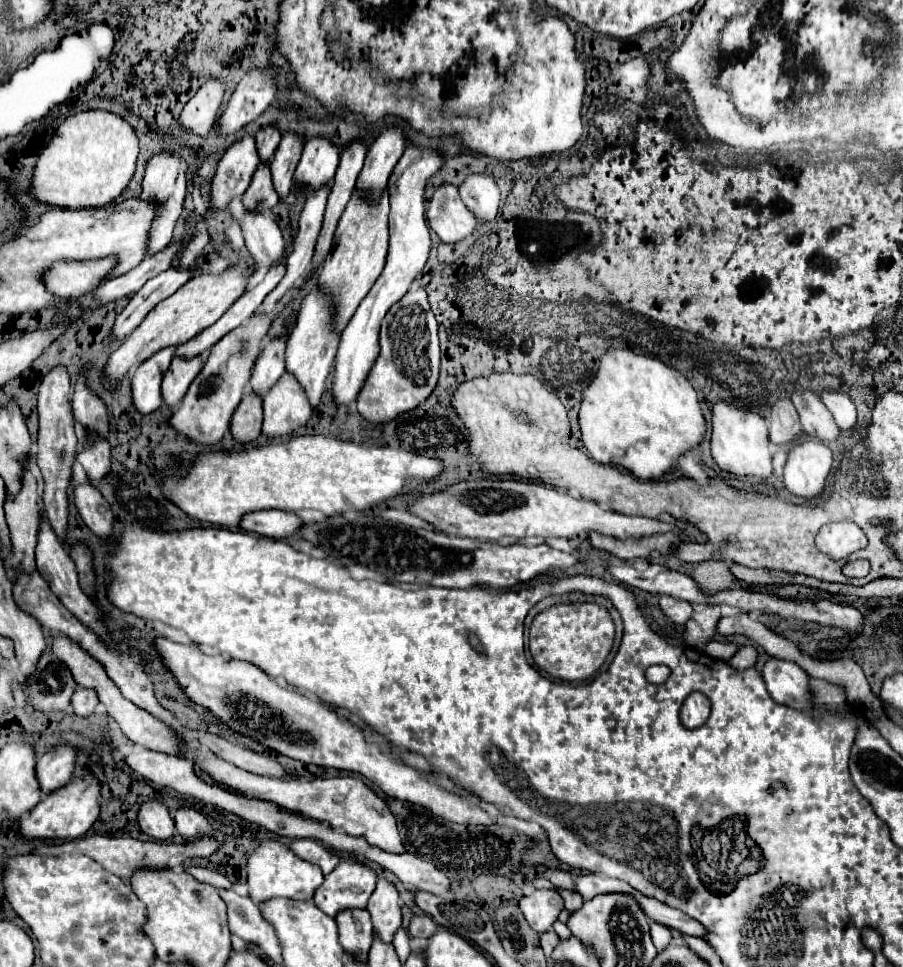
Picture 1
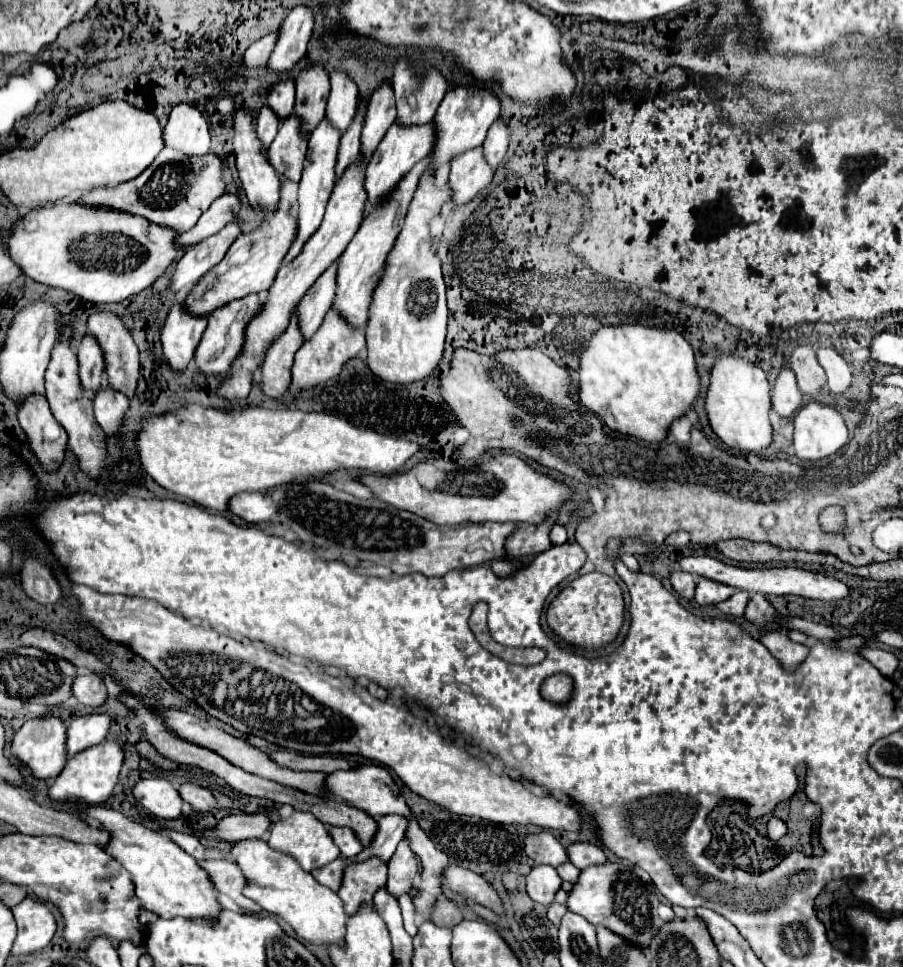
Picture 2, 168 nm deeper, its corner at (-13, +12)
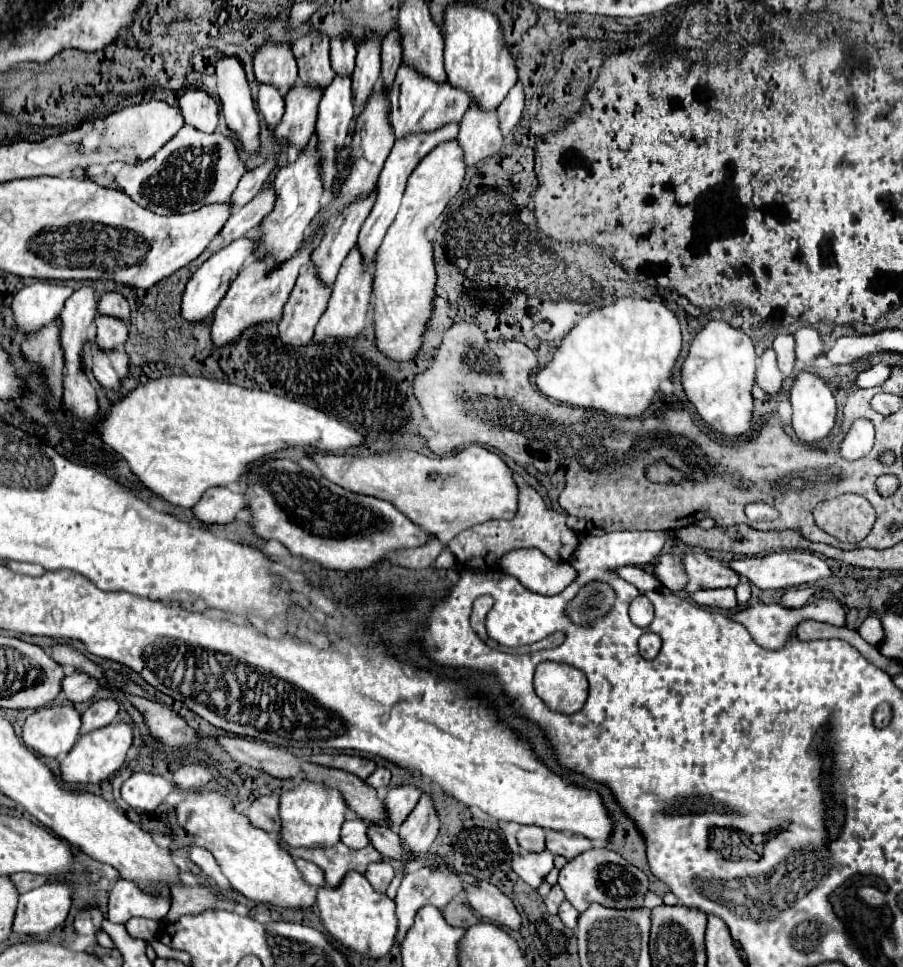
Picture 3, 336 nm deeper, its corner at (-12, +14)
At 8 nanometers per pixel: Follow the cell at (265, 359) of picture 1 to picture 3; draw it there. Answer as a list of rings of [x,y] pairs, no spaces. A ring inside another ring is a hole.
[[[374,193],[358,201],[358,205],[350,205],[346,213],[342,213],[326,231],[322,241],[314,247],[310,259],[316,269],[316,277],[324,285],[332,285],[342,261],[350,253],[350,249],[356,245],[358,229],[362,227],[362,221],[366,219],[366,213],[370,213],[370,205],[374,203]]]

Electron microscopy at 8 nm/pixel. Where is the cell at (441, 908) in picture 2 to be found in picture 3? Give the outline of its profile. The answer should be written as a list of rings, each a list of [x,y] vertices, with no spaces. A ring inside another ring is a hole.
[[[450,901],[444,909],[442,909],[442,915],[446,919],[446,923],[454,925],[454,927],[464,927],[468,929],[470,925],[478,923],[474,911],[466,905],[466,903],[460,903],[460,901]]]

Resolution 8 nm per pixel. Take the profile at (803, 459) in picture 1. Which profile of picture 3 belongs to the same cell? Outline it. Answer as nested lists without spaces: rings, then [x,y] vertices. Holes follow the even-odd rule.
[[[800,373],[790,389],[790,403],[792,403],[792,427],[800,443],[818,443],[830,437],[836,429],[836,399],[828,385],[812,373]]]

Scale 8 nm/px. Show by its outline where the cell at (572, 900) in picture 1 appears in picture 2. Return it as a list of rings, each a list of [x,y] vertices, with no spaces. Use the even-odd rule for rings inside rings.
[[[567,861],[563,867],[559,867],[557,873],[559,873],[559,877],[561,877],[563,881],[569,881],[569,883],[575,883],[577,877],[579,877],[579,869],[577,869],[575,865],[571,865],[569,861]]]

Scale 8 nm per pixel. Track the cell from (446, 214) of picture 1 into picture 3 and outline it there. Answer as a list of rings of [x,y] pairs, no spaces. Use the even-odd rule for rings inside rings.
[[[472,103],[460,123],[458,145],[464,153],[464,163],[468,169],[496,155],[502,147],[502,133],[498,133],[496,111],[482,113],[480,109],[474,109]]]

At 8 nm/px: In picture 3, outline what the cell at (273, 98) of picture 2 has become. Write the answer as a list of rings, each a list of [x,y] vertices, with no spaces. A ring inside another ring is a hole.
[[[262,45],[254,57],[254,77],[258,83],[274,85],[278,91],[288,93],[298,79],[298,67],[290,47]]]

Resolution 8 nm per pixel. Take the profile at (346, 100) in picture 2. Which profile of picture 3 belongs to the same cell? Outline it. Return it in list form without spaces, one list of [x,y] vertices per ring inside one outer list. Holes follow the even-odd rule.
[[[336,37],[330,41],[330,61],[336,75],[350,77],[356,65],[356,47],[354,41],[348,37]]]

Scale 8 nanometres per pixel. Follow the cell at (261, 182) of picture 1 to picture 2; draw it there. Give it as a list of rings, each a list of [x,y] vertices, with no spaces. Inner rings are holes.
[[[289,115],[267,149],[271,165],[283,165],[283,177],[291,181],[301,179],[303,161],[307,151],[307,133],[301,129],[301,119],[297,115]]]

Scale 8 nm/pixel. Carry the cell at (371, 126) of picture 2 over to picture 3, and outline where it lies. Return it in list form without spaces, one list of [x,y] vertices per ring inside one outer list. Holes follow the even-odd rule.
[[[392,31],[382,41],[382,87],[386,91],[390,91],[400,63],[402,63],[402,49],[398,45],[398,31]]]

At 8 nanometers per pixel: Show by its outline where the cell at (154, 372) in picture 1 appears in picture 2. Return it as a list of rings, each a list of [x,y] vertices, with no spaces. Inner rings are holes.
[[[175,303],[171,307],[161,335],[161,343],[165,361],[173,371],[179,373],[189,365],[205,327],[207,319],[195,319],[195,315],[187,315],[187,311],[183,311],[183,303]]]

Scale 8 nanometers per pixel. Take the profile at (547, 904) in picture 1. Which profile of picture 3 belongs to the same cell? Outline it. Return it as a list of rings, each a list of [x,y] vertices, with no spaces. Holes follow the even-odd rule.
[[[526,853],[524,855],[514,855],[512,861],[512,869],[520,875],[520,879],[524,879],[532,889],[538,889],[546,875],[554,869],[552,865],[552,853]]]

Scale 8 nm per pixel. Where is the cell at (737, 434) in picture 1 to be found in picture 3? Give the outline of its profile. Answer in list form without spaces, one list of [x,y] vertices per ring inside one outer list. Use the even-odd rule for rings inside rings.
[[[708,321],[706,327],[694,337],[690,353],[682,365],[682,385],[690,403],[696,407],[698,415],[718,433],[728,437],[740,437],[752,431],[754,417],[754,397],[752,387],[756,383],[756,351],[748,335],[732,329],[724,321]]]

